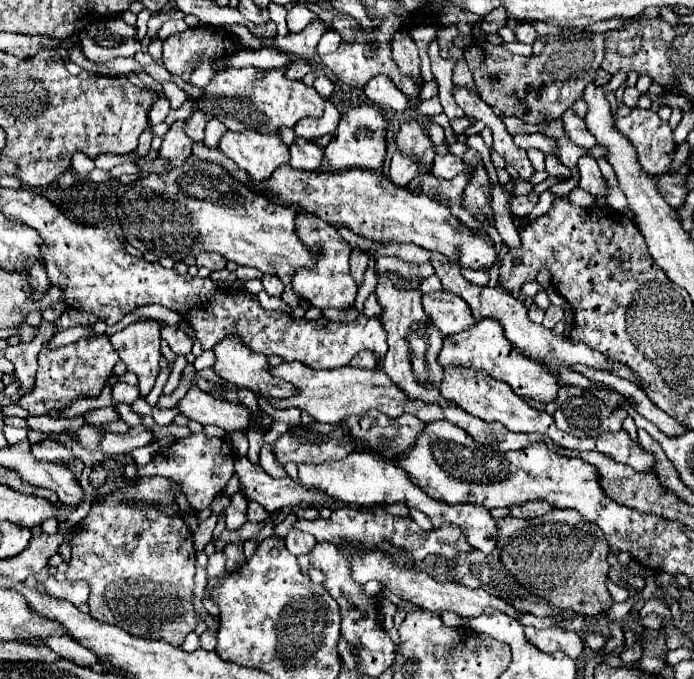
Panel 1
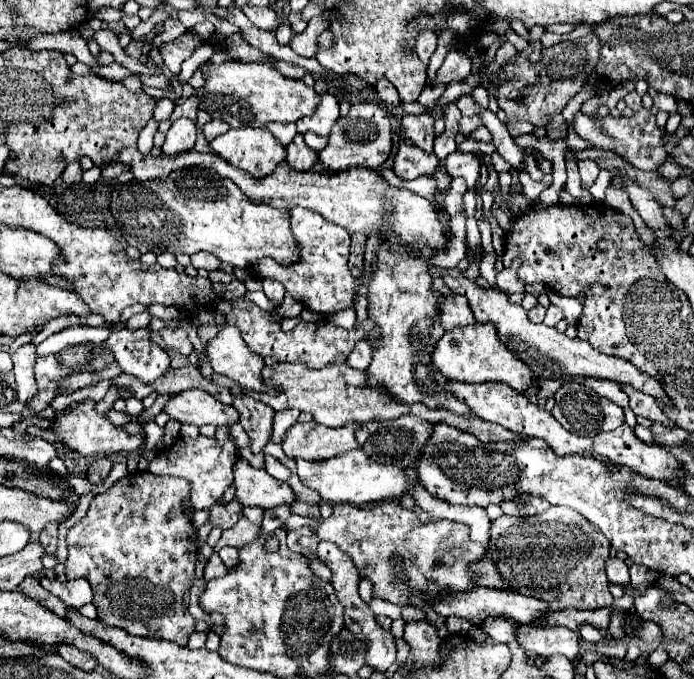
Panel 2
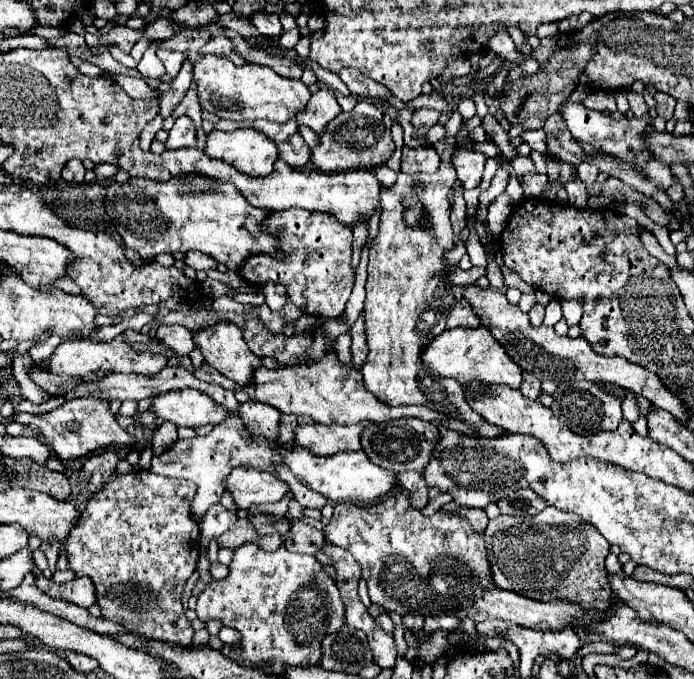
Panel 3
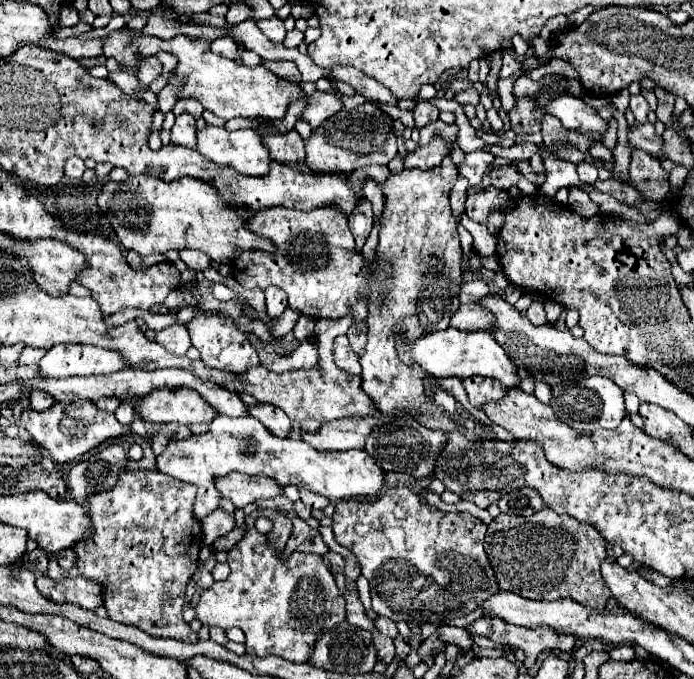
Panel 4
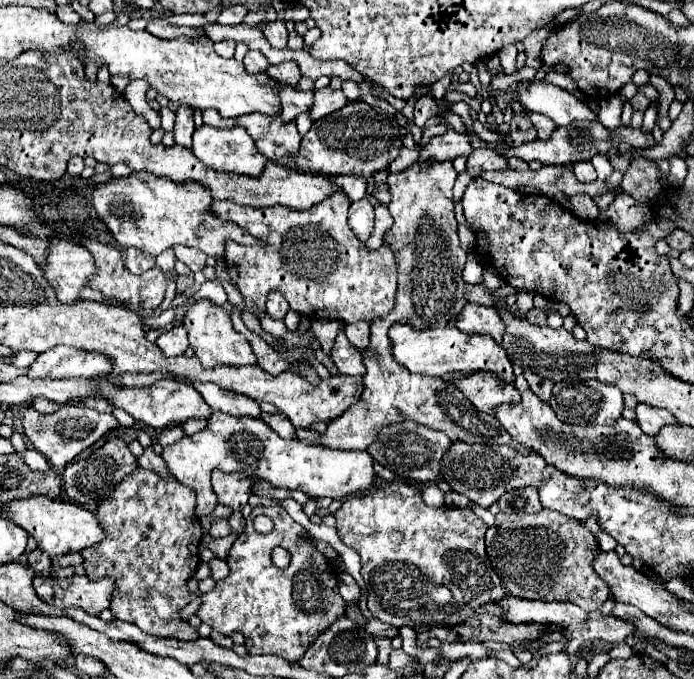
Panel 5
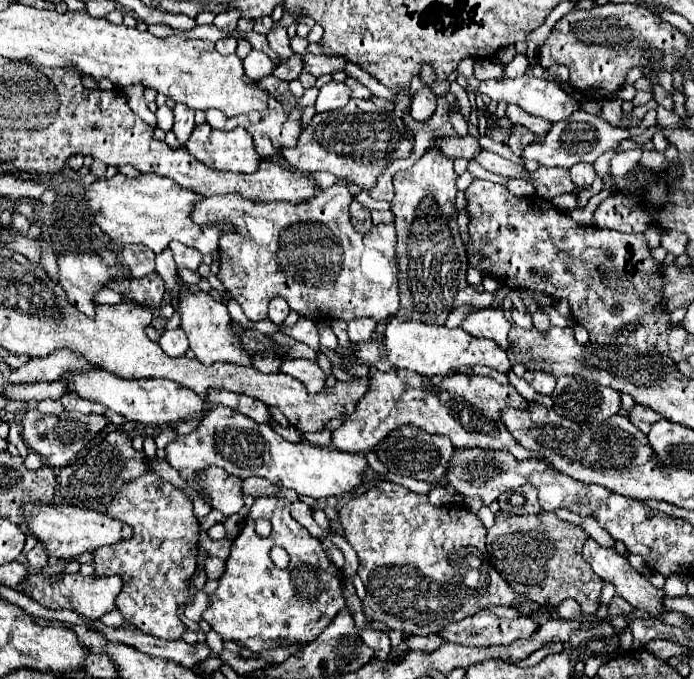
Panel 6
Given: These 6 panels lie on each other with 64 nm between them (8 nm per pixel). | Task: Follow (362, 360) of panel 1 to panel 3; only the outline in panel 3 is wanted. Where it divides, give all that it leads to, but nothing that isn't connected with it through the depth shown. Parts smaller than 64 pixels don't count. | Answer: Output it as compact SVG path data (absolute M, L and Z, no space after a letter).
M362 311L360 318L356 320L356 324L352 326L350 330L350 336L352 336L352 364L356 368L360 368L360 364L364 364L366 360L366 354L368 354L368 348L366 348L366 331L365 331L365 316Z

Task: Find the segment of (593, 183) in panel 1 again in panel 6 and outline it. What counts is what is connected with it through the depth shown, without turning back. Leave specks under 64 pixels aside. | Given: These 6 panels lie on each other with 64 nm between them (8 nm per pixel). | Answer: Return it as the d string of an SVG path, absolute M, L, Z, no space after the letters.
M580 162L580 164L574 164L574 166L570 168L570 180L574 182L574 186L576 186L578 192L580 192L582 188L590 186L590 184L596 180L596 172L594 172L592 164Z

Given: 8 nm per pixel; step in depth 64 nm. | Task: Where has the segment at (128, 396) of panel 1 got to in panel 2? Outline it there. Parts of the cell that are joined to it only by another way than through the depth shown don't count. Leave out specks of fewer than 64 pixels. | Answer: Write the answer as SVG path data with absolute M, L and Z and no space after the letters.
M111 386L108 394L104 396L104 400L100 400L100 402L94 402L94 400L78 402L78 406L66 408L62 414L52 418L50 420L52 422L50 432L56 434L58 444L60 444L60 452L62 454L80 454L80 456L96 456L96 454L108 456L108 454L114 454L114 452L132 452L132 450L136 450L142 444L142 440L144 440L144 432L140 432L136 436L130 436L130 434L124 432L124 428L114 426L106 418L106 412L112 408L112 404L116 400L127 400L131 397L132 392L130 390Z

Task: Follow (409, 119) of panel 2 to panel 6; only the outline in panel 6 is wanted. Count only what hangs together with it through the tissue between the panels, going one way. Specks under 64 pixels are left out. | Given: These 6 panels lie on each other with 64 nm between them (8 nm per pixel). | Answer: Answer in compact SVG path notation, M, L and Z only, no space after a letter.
M424 86L422 90L418 90L412 98L412 106L410 106L410 114L416 120L426 120L432 116L432 112L436 110L436 94Z

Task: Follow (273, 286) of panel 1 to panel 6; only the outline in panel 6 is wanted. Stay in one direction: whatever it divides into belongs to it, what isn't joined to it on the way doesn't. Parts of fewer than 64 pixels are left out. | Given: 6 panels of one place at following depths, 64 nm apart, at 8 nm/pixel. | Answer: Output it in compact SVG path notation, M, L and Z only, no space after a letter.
M274 298L272 304L270 304L270 310L268 310L268 318L270 318L274 324L284 324L288 312L290 312L290 308L288 308L286 300Z

